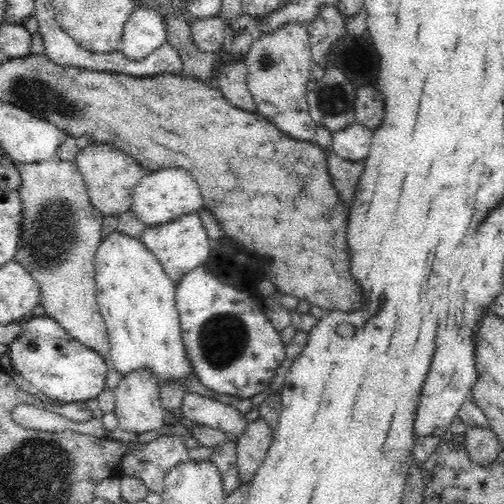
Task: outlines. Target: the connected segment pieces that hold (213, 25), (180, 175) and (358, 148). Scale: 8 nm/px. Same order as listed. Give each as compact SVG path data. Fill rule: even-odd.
M216 15L192 22L190 31L192 31L192 39L194 39L196 47L213 54L224 44L224 36L226 36L224 28L225 24L222 19Z
M162 168L162 170L146 171L132 193L130 209L148 226L169 221L184 213L199 212L203 208L198 184L194 182L190 172L184 168Z
M355 123L331 133L332 143L329 147L340 158L362 161L368 156L373 131L366 126Z

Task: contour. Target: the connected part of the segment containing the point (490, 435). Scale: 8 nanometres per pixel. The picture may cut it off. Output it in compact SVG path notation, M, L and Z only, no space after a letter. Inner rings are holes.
M470 427L466 430L463 445L474 463L488 467L498 457L498 441L498 437L489 427Z

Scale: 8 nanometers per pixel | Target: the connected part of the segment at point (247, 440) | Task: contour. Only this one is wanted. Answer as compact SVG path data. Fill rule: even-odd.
M262 418L248 422L237 442L237 464L241 484L248 484L270 449L274 430Z

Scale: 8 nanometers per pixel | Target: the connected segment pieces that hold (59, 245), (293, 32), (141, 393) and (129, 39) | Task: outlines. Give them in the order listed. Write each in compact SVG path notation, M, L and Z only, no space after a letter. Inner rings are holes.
M58 157L52 158L44 162L35 163L21 163L14 162L15 167L19 170L21 176L21 186L20 186L20 201L22 201L22 234L20 236L20 244L18 252L16 252L15 259L20 264L24 265L24 268L28 269L36 283L39 284L40 288L40 304L44 306L46 315L53 320L56 320L57 324L60 325L62 329L74 340L78 340L80 344L92 349L93 352L100 354L100 357L104 359L105 362L111 360L110 353L110 339L107 325L100 314L99 306L97 303L97 288L95 285L95 268L93 265L95 250L99 245L99 240L101 239L101 224L103 222L103 214L92 205L90 200L83 176L80 174L78 167L74 161L61 160Z
M288 21L253 40L248 52L242 57L257 112L268 118L285 135L306 141L314 141L317 127L307 106L306 84L312 78L310 68L313 64L310 42L310 31L306 25Z
M149 368L122 375L113 392L120 429L142 434L164 423L166 410L161 404L159 381Z
M137 1L125 20L120 51L128 59L140 60L168 40L166 17L158 7Z

